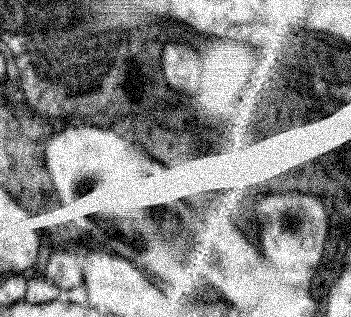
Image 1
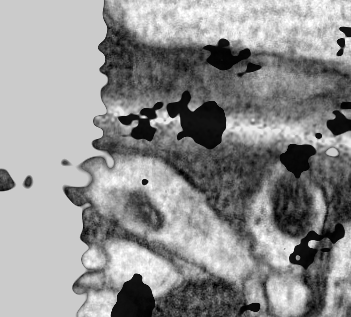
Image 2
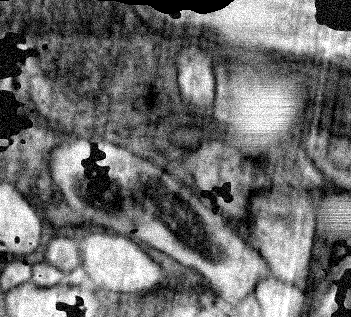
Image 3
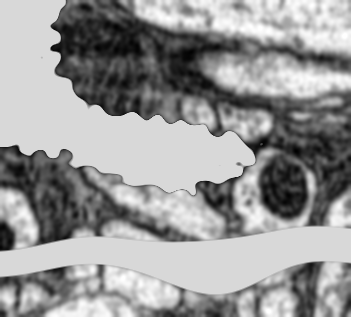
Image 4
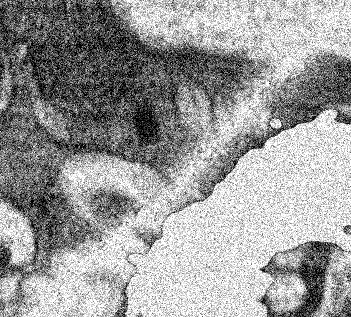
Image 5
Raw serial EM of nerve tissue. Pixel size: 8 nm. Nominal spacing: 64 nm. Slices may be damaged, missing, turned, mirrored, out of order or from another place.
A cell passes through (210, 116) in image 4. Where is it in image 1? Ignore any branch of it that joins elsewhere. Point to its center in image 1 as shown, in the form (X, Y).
(183, 62)

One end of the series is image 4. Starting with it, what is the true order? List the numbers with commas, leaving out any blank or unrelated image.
4, 2, 5, 1, 3

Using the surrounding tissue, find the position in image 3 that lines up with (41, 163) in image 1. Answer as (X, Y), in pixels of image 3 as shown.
(50, 167)

